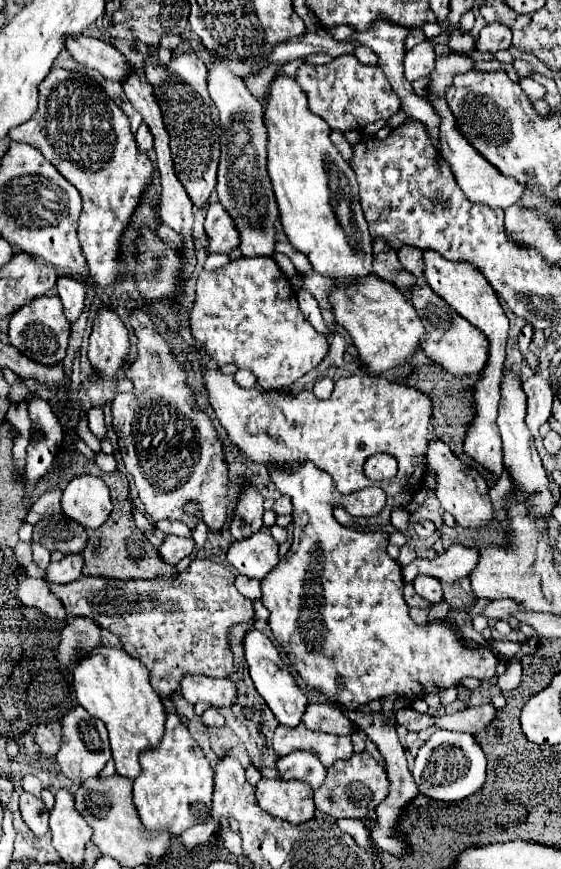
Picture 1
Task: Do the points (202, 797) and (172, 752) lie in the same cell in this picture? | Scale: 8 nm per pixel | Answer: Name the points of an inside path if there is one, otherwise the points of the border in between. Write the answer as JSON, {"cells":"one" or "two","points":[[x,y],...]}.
{"cells":"one","points":[[202,796],[185,779]]}

